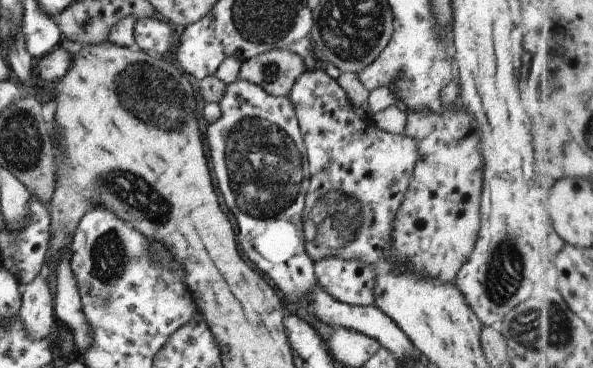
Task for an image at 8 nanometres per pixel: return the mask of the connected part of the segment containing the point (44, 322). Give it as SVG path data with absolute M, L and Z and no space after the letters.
M45 272L22 287L21 302L18 318L29 336L35 340L47 337L53 329L54 295L52 282Z

